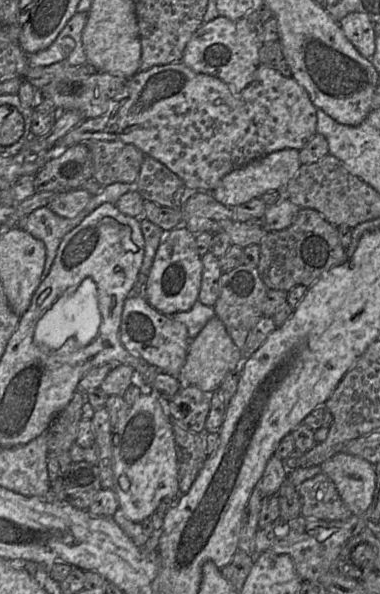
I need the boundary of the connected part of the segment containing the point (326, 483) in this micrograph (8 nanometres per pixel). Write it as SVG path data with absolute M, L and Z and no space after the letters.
M323 472L302 482L297 489L302 516L339 521L352 515L342 501L334 482Z

